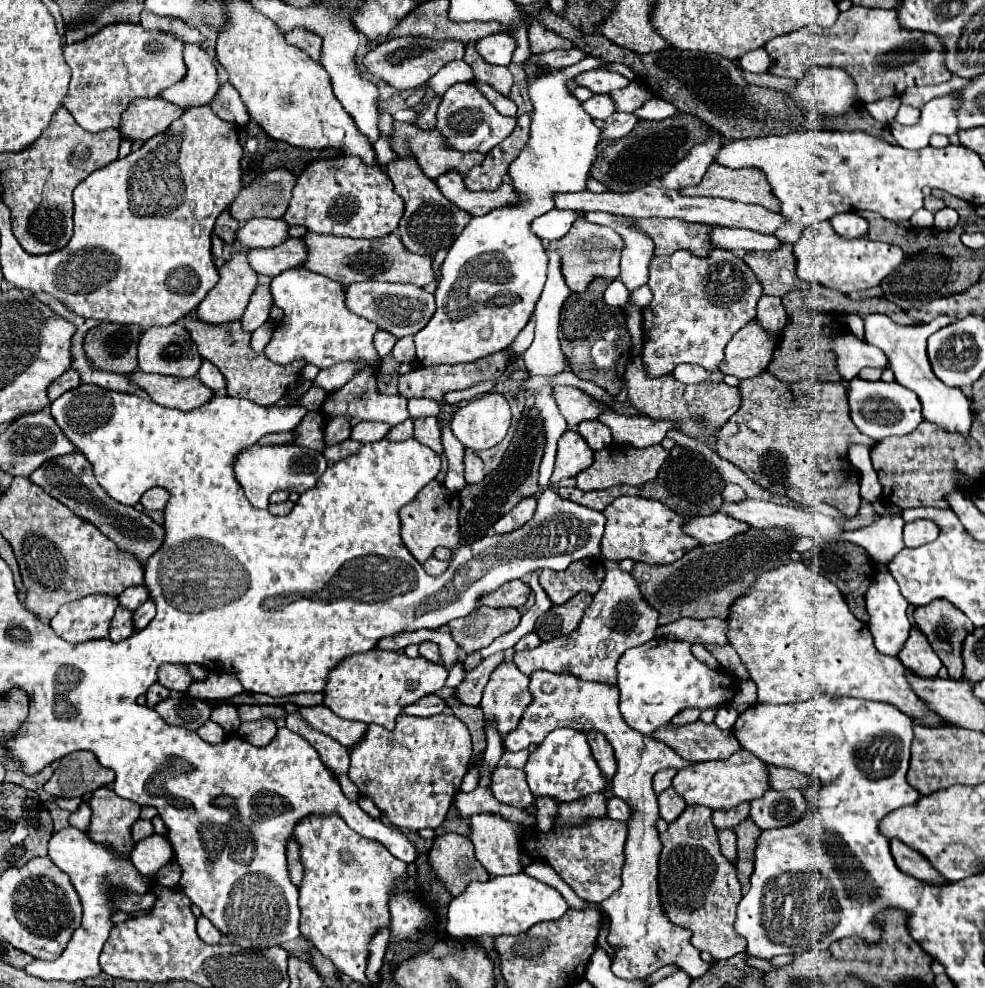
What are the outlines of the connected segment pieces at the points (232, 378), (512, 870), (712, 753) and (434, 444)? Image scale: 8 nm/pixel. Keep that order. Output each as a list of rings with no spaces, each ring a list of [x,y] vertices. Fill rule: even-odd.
[[[189,316],[187,320],[187,332],[191,334],[199,354],[213,362],[221,374],[227,380],[227,394],[236,398],[248,398],[252,402],[267,407],[275,404],[277,400],[283,398],[287,386],[291,382],[299,380],[299,370],[303,366],[303,362],[293,362],[289,366],[277,366],[271,360],[265,358],[265,354],[257,354],[249,348],[249,338],[251,334],[241,330],[239,322],[229,322],[229,324],[221,324],[221,326],[209,326],[203,324],[199,320],[191,320]]]
[[[477,814],[471,816],[469,838],[475,846],[477,860],[491,876],[519,874],[523,870],[517,848],[521,826],[493,814]]]
[[[701,720],[685,726],[675,726],[669,722],[667,726],[659,728],[655,740],[673,748],[689,762],[723,760],[741,748],[731,730],[721,730],[715,722],[705,724]]]
[[[419,418],[415,420],[415,438],[435,450],[437,454],[443,454],[441,446],[441,432],[439,432],[439,422],[437,418]]]

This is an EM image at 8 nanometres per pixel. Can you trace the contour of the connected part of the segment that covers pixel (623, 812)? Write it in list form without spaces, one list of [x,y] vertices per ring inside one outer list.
[[[617,796],[607,798],[607,816],[609,816],[609,818],[627,822],[627,820],[629,820],[629,814],[631,814],[631,810],[629,810],[629,806],[627,806],[623,800],[619,800]]]

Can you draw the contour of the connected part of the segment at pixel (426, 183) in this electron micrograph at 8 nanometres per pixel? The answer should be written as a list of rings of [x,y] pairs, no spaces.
[[[409,156],[409,158],[395,158],[389,166],[387,166],[387,174],[393,180],[395,192],[403,198],[405,202],[405,214],[399,222],[399,236],[401,242],[405,244],[407,250],[423,254],[423,256],[433,256],[437,250],[449,248],[455,238],[461,234],[461,230],[469,224],[471,214],[459,210],[455,204],[451,204],[441,190],[437,188],[437,184],[433,180],[429,180],[417,166],[417,162]]]

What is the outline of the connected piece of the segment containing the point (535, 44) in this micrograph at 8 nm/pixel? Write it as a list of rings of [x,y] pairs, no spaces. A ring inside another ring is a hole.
[[[537,18],[529,20],[529,40],[531,40],[531,52],[541,54],[555,48],[571,48],[571,42],[567,42],[563,36],[557,36],[555,32],[549,32],[547,26],[541,26]]]

